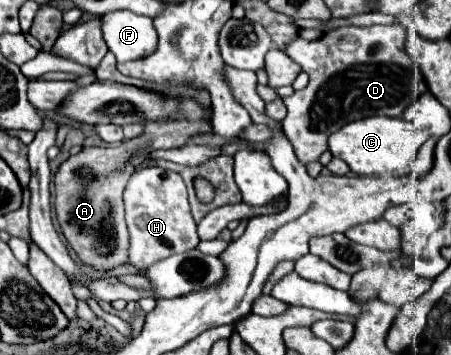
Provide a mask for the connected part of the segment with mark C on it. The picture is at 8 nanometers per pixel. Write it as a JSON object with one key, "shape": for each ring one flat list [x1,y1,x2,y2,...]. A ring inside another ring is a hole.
{"shape":[[405,113,399,118,391,117,365,117,353,123,343,125,329,137,329,151,333,157,343,159,353,173,357,175,405,175,405,167,415,159,421,145,429,139,425,129,417,125,415,113],[406,120,406,121,405,121]]}

